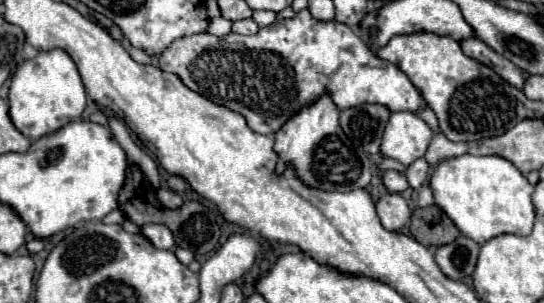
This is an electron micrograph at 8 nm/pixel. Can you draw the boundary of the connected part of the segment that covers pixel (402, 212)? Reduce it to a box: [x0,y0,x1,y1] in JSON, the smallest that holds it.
[376,194,410,230]

